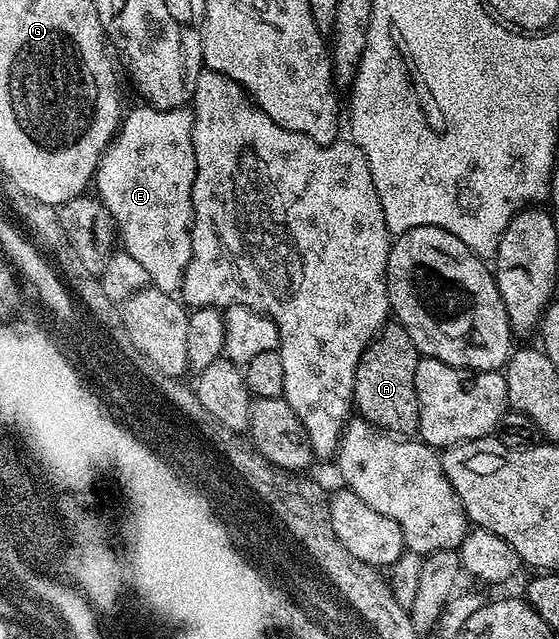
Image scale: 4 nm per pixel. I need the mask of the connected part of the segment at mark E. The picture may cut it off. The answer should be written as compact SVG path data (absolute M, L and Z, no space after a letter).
M142 106L143 108L135 108L131 113L122 117L119 131L115 133L115 139L108 144L102 156L99 158L99 164L95 167L95 175L93 177L93 188L96 188L97 199L100 204L106 208L107 212L112 216L114 225L119 228L123 234L122 251L128 252L137 262L145 266L150 279L153 281L154 287L160 288L161 291L175 294L180 291L183 282L183 271L187 269L187 263L191 260L191 191L193 190L193 182L195 181L195 155L193 154L193 138L191 131L193 130L193 122L195 115L192 114L190 107L170 108L169 110L161 110L160 108L152 108L150 106Z

